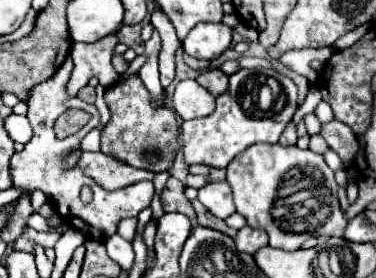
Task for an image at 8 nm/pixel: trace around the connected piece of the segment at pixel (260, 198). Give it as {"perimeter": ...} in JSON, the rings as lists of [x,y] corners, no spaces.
{"perimeter":[[[257,143],[247,147],[243,153],[239,153],[229,165],[227,165],[227,179],[229,185],[233,189],[233,201],[237,207],[237,213],[241,213],[247,219],[247,225],[263,229],[269,235],[269,245],[275,249],[283,249],[283,251],[295,251],[299,249],[299,245],[311,237],[323,237],[323,235],[335,235],[335,231],[345,230],[348,221],[345,219],[342,211],[331,211],[329,219],[325,222],[323,227],[319,227],[315,233],[293,233],[293,231],[285,231],[281,229],[271,215],[273,203],[277,199],[277,189],[279,183],[283,181],[285,173],[291,171],[293,167],[315,167],[323,173],[325,185],[329,189],[335,189],[335,179],[333,179],[333,171],[327,167],[323,155],[313,153],[313,151],[301,151],[297,145],[293,147],[283,147],[279,143],[269,145],[269,143]]]}

